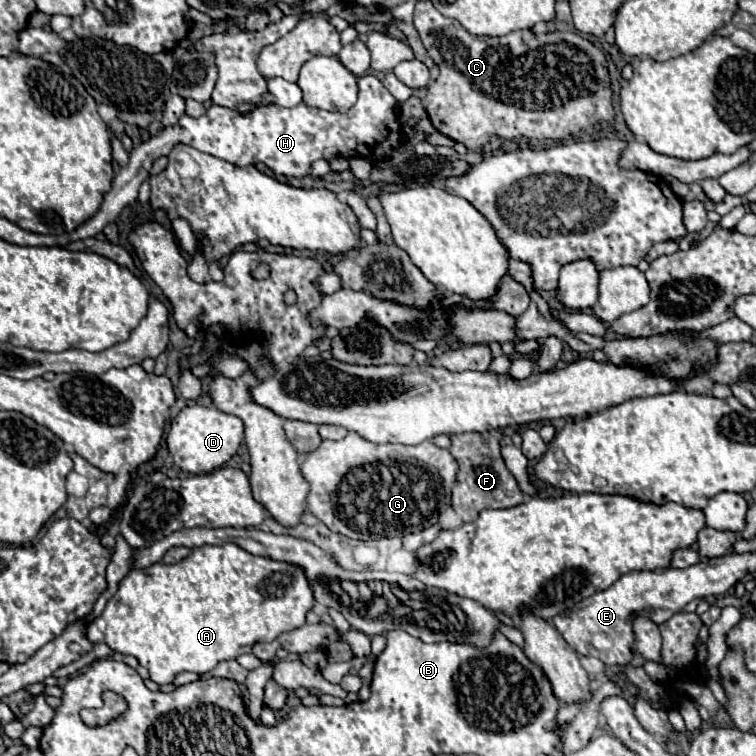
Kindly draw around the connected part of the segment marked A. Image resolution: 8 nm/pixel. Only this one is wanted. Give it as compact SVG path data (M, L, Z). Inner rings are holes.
M224 543L224 545L202 545L202 547L196 547L192 549L192 553L174 563L174 565L166 565L166 563L154 563L150 567L144 567L144 569L130 569L128 575L120 581L120 587L116 591L114 597L110 597L104 613L92 621L88 627L86 627L86 637L88 641L92 643L106 643L112 651L116 653L122 653L122 655L134 655L140 665L144 669L148 669L150 673L150 679L158 685L164 685L164 683L172 683L176 675L184 673L184 671L192 671L192 673L208 673L212 671L220 661L226 661L226 659L236 659L242 651L250 651L252 645L256 643L270 643L274 641L280 633L286 633L290 629L298 629L304 625L306 621L306 613L312 609L312 603L314 603L314 597L312 597L312 589L306 581L306 575L302 573L302 569L298 569L296 565L286 565L286 563L280 563L280 561L274 561L274 559L266 559L266 557L254 557L250 553L246 553L244 549L238 549L238 545L234 543Z

